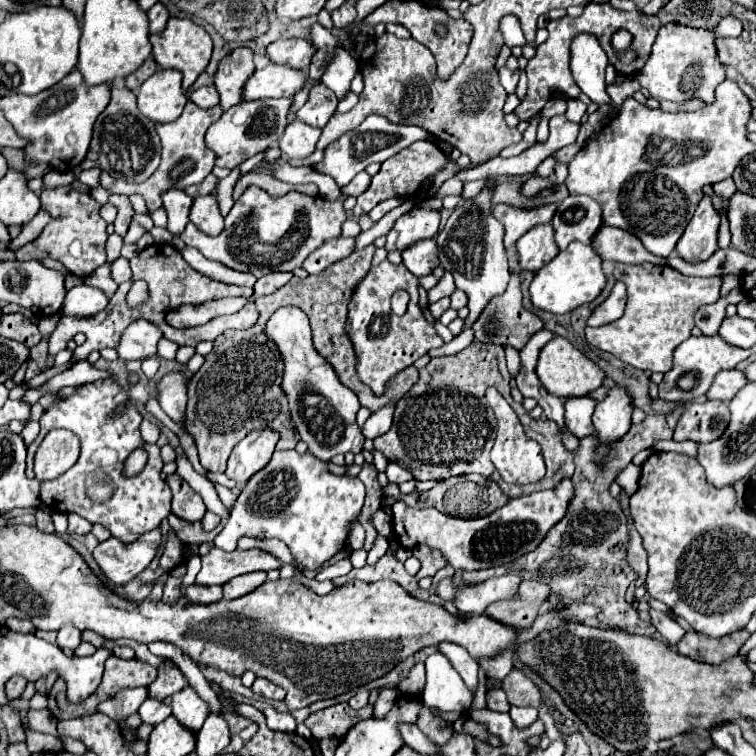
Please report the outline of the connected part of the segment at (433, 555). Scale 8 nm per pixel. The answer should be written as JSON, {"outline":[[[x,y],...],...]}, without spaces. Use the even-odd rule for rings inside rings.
{"outline":[[[414,548],[412,554],[420,560],[420,570],[418,570],[418,578],[424,578],[424,576],[434,576],[440,568],[446,566],[446,560],[440,556],[440,552],[432,550],[432,548]]]}

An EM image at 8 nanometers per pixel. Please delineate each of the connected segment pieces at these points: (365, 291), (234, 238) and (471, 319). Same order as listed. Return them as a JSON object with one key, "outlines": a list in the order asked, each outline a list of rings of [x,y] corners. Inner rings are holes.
{"outlines":[[[[384,260],[380,266],[371,267],[364,282],[356,287],[348,306],[346,334],[356,352],[358,378],[376,392],[384,388],[390,376],[406,366],[412,366],[412,362],[424,356],[428,350],[444,344],[418,306],[418,278],[412,276],[402,264],[394,266],[388,260]],[[396,290],[406,290],[410,294],[410,304],[404,316],[394,316],[390,310],[390,296]]],[[[250,186],[236,200],[228,218],[224,218],[224,230],[218,236],[208,236],[190,222],[180,238],[188,246],[198,248],[208,260],[222,262],[232,270],[252,272],[260,278],[276,270],[292,272],[300,268],[308,254],[342,234],[344,220],[346,212],[338,200],[332,202],[320,196],[306,196],[302,192],[288,192],[274,198],[258,186]]],[[[488,184],[476,198],[466,200],[466,204],[458,206],[448,218],[444,230],[438,232],[436,236],[442,268],[452,272],[456,286],[464,290],[468,296],[470,314],[464,320],[464,328],[470,328],[478,320],[478,316],[488,306],[488,302],[494,296],[500,296],[510,280],[506,252],[502,244],[504,228],[500,228],[500,222],[492,216],[492,204],[490,204],[492,188],[494,184]]]]}

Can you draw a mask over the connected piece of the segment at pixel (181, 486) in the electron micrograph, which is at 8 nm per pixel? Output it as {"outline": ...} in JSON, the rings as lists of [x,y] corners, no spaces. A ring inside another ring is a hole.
{"outline":[[[172,474],[166,478],[166,484],[172,490],[172,512],[176,516],[190,520],[190,522],[196,522],[206,514],[206,506],[202,502],[200,494],[194,492],[182,476]]]}

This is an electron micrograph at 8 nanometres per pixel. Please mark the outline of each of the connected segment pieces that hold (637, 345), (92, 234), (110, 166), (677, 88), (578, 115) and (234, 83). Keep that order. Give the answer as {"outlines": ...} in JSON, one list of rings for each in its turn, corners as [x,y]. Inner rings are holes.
{"outlines":[[[[616,264],[614,278],[626,284],[628,302],[622,318],[592,328],[586,328],[586,342],[618,356],[622,362],[652,372],[668,372],[672,368],[672,352],[678,344],[692,336],[694,312],[702,304],[715,303],[720,298],[722,278],[684,276],[670,266],[656,264]]],[[[72,186],[46,188],[40,192],[40,200],[42,200],[42,210],[46,210],[52,216],[52,220],[38,234],[38,238],[16,250],[16,258],[20,262],[26,262],[26,260],[42,260],[48,256],[60,260],[72,274],[80,278],[90,276],[98,266],[106,262],[108,234],[106,234],[106,222],[98,212],[100,204],[90,194],[76,192]]],[[[112,88],[112,100],[94,124],[90,150],[98,154],[102,170],[106,170],[114,180],[144,182],[160,166],[162,150],[160,150],[160,138],[154,130],[154,122],[148,120],[142,112],[138,112],[136,96],[128,88],[122,90]]],[[[724,16],[714,30],[694,28],[686,24],[666,24],[658,30],[652,54],[644,68],[638,72],[638,82],[656,100],[684,102],[688,98],[700,98],[706,104],[714,98],[714,88],[726,78],[724,66],[718,62],[716,40],[722,36],[740,36],[742,22],[734,16]]],[[[568,99],[565,116],[568,120],[580,123],[582,116],[586,113],[587,105],[579,99]]],[[[236,48],[224,56],[214,74],[214,86],[220,94],[220,106],[228,110],[242,100],[244,80],[254,72],[254,52],[250,48]]]]}

